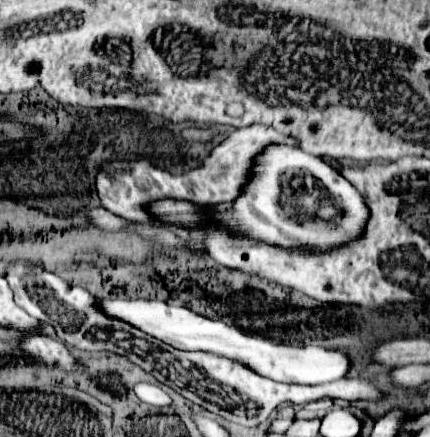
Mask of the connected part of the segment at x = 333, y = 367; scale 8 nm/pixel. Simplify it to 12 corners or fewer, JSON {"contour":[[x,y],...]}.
{"contour":[[100,300],[106,314],[178,348],[290,384],[340,380],[348,358],[248,336],[160,300]]}

